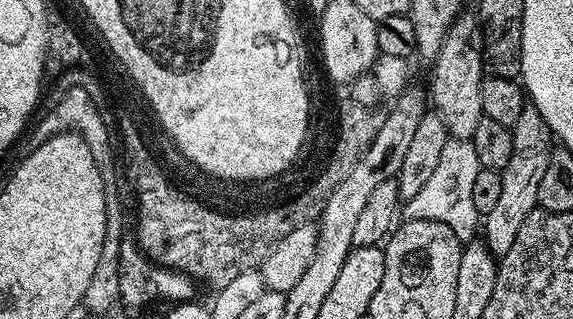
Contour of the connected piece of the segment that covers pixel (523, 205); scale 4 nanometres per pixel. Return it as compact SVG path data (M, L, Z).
M525 106L510 130L513 138L513 155L509 157L509 166L505 166L501 173L503 178L501 194L493 210L489 210L489 214L481 224L481 236L487 249L499 258L507 253L509 246L513 246L513 238L517 238L517 230L521 230L521 222L525 222L525 218L529 218L529 214L536 211L539 203L537 186L549 162L553 147L549 126L536 108Z

